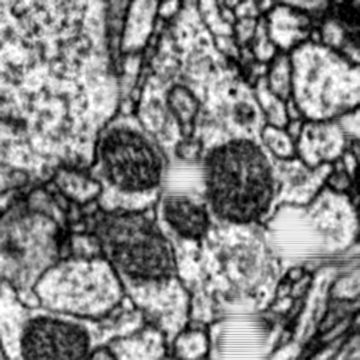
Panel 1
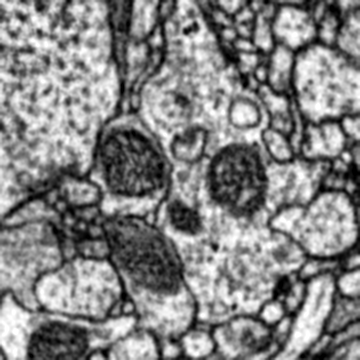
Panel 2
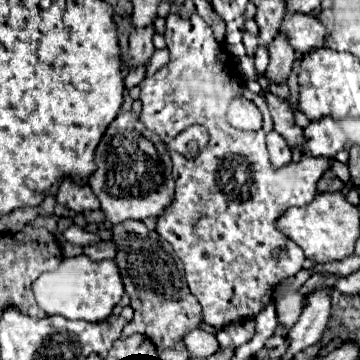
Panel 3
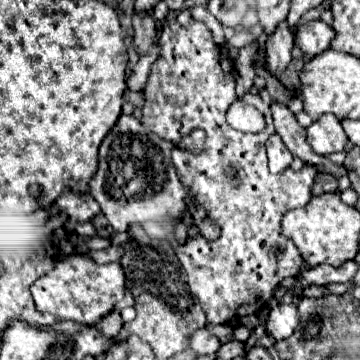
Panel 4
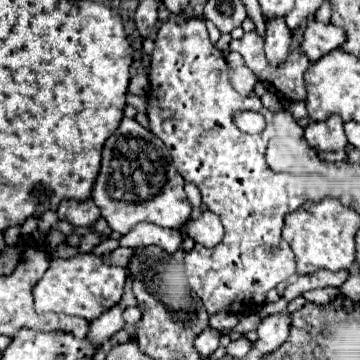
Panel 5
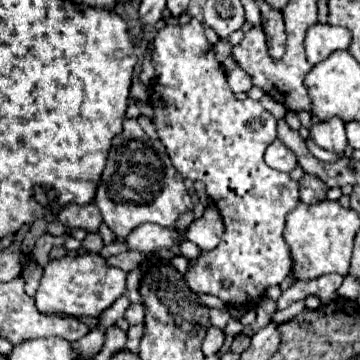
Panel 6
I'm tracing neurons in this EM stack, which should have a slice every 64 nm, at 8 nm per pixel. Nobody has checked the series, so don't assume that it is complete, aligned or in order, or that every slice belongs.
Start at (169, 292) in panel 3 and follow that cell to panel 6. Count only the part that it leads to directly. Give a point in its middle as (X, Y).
(176, 319)

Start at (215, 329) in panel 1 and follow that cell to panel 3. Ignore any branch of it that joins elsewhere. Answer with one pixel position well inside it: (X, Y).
(236, 334)

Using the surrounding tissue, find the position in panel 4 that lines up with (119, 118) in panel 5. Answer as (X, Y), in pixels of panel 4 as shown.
(119, 118)

